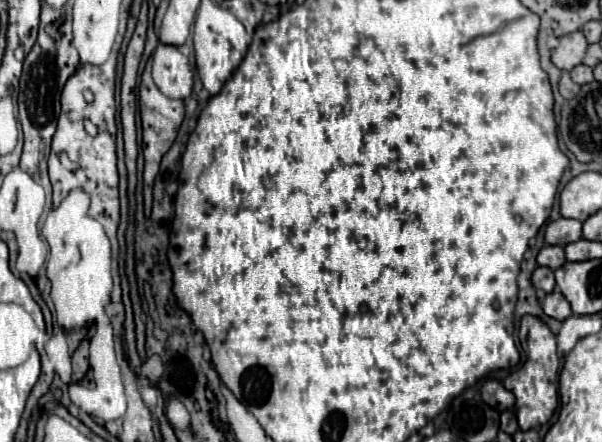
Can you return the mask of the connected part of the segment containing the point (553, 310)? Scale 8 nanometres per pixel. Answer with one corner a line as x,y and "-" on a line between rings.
553,291
549,293
545,299
543,299
543,311
553,317
553,319
559,319
559,321
565,321
569,315
571,315
571,307
567,303
567,299
559,293
559,291

